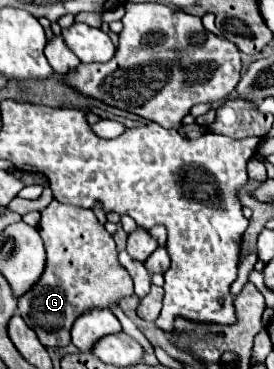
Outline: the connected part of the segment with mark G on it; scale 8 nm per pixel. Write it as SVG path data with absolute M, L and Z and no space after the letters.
M53 201L41 211L41 221L37 229L45 243L47 267L45 267L41 281L29 293L25 293L25 297L19 299L19 315L35 331L37 339L45 347L65 347L67 343L71 343L69 331L71 331L75 317L79 317L89 307L109 307L109 303L117 303L121 297L133 295L133 279L123 269L123 265L117 261L115 241L105 231L105 227L99 225L93 211Z

